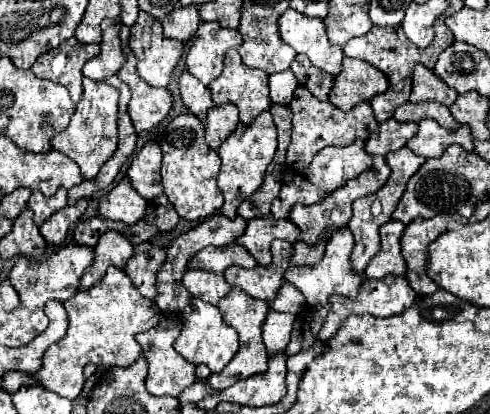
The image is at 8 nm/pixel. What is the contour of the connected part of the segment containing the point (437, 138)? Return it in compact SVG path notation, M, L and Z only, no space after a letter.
M421 120L419 122L419 132L415 138L407 142L407 146L425 158L439 158L439 154L445 152L447 146L451 144L461 144L465 152L473 152L473 136L467 126L461 126L457 130L447 130L439 126L435 120Z

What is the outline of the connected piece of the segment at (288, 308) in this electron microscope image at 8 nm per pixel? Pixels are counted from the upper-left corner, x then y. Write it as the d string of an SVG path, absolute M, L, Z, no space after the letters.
M283 282L279 294L277 294L277 300L271 300L271 310L277 310L277 312L291 312L291 314L299 314L301 308L305 306L305 300L301 296L301 292L293 286L293 284L287 284Z

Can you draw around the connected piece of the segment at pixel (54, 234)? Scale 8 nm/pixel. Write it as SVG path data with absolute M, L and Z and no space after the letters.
M77 200L75 206L67 206L59 212L55 212L39 230L43 234L43 238L47 240L47 244L59 246L65 242L69 230L79 222L79 218L83 216L87 208L87 200Z

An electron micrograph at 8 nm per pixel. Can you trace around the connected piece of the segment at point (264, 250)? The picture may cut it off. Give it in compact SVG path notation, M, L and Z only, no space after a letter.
M273 216L253 218L253 220L249 220L245 234L241 238L237 238L237 242L253 254L253 258L259 262L259 266L269 266L271 264L269 248L271 248L271 242L277 238L295 244L301 240L301 232L291 220L275 220Z

